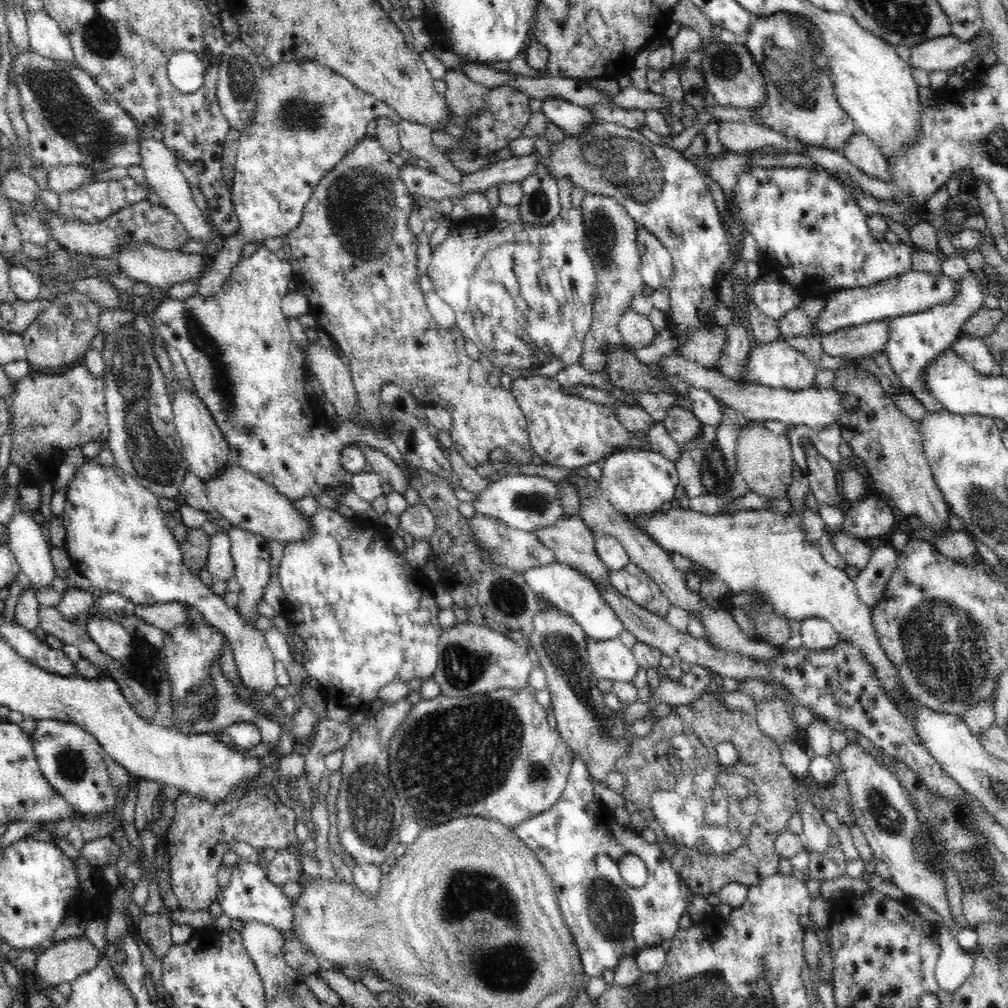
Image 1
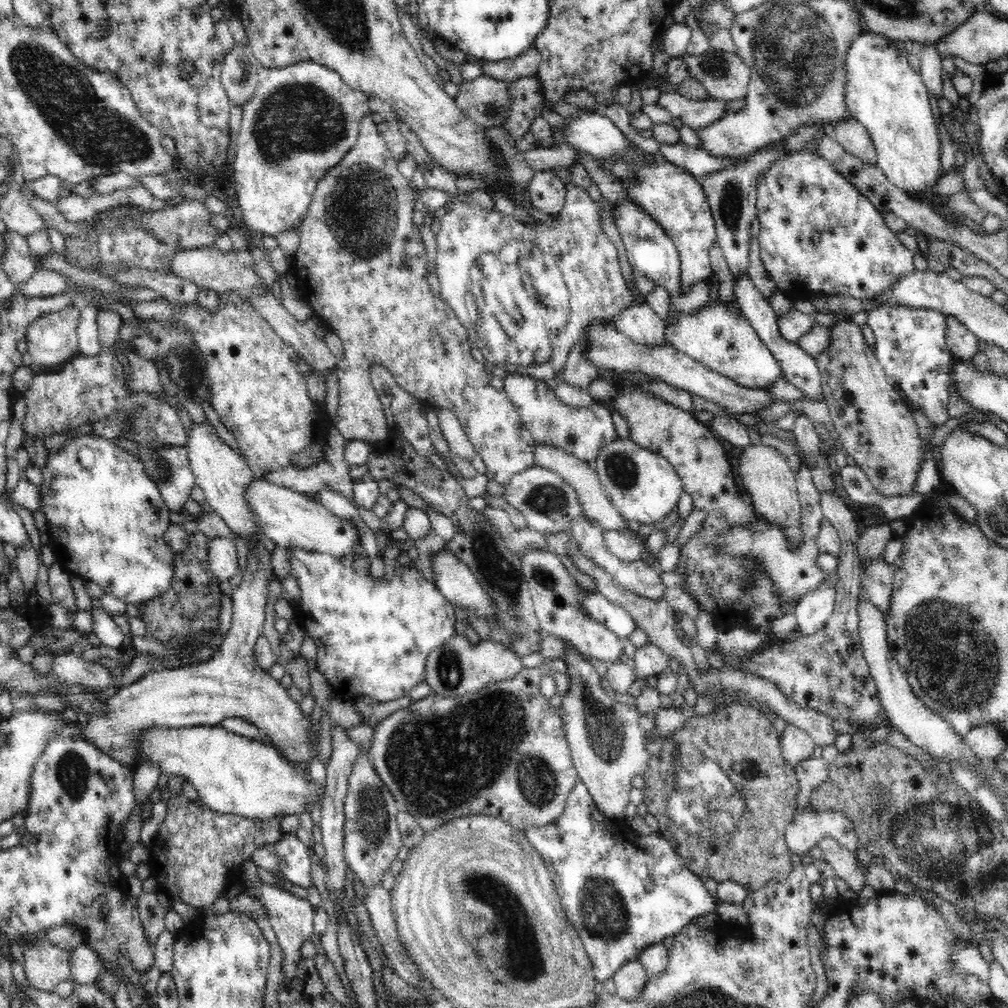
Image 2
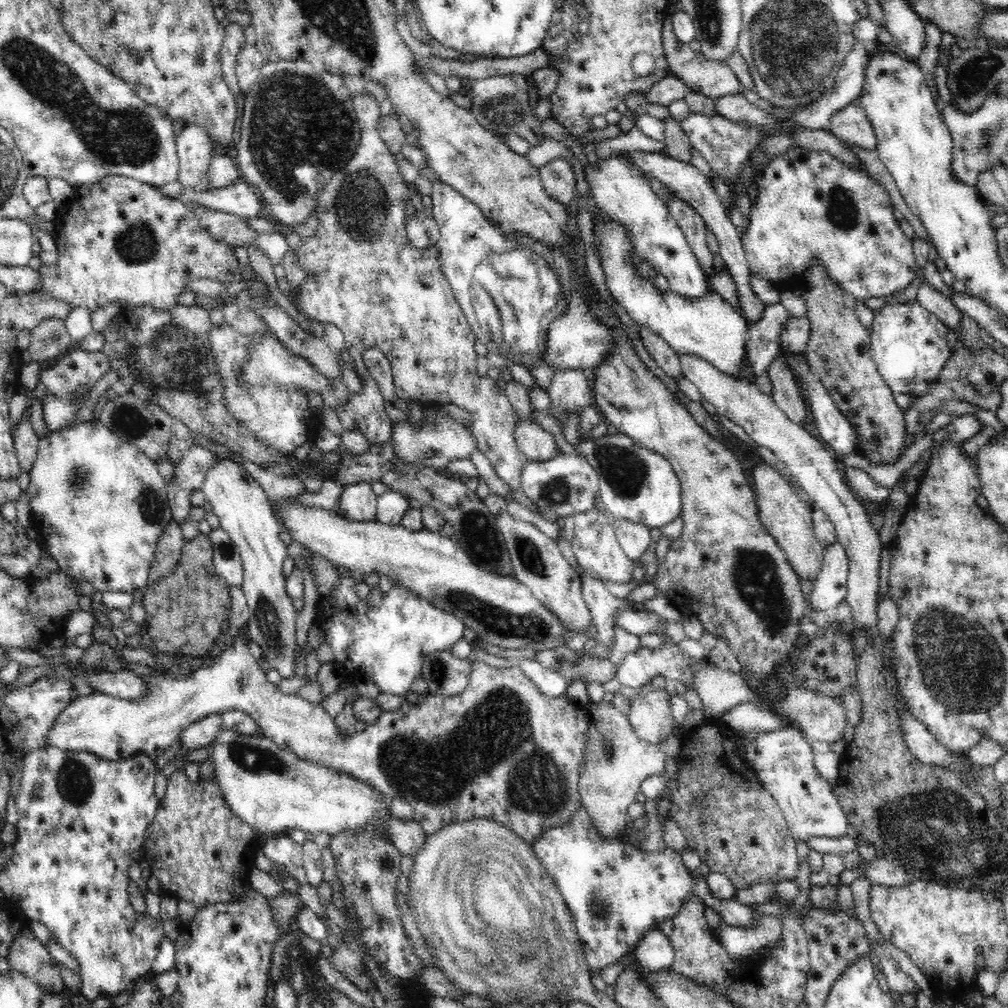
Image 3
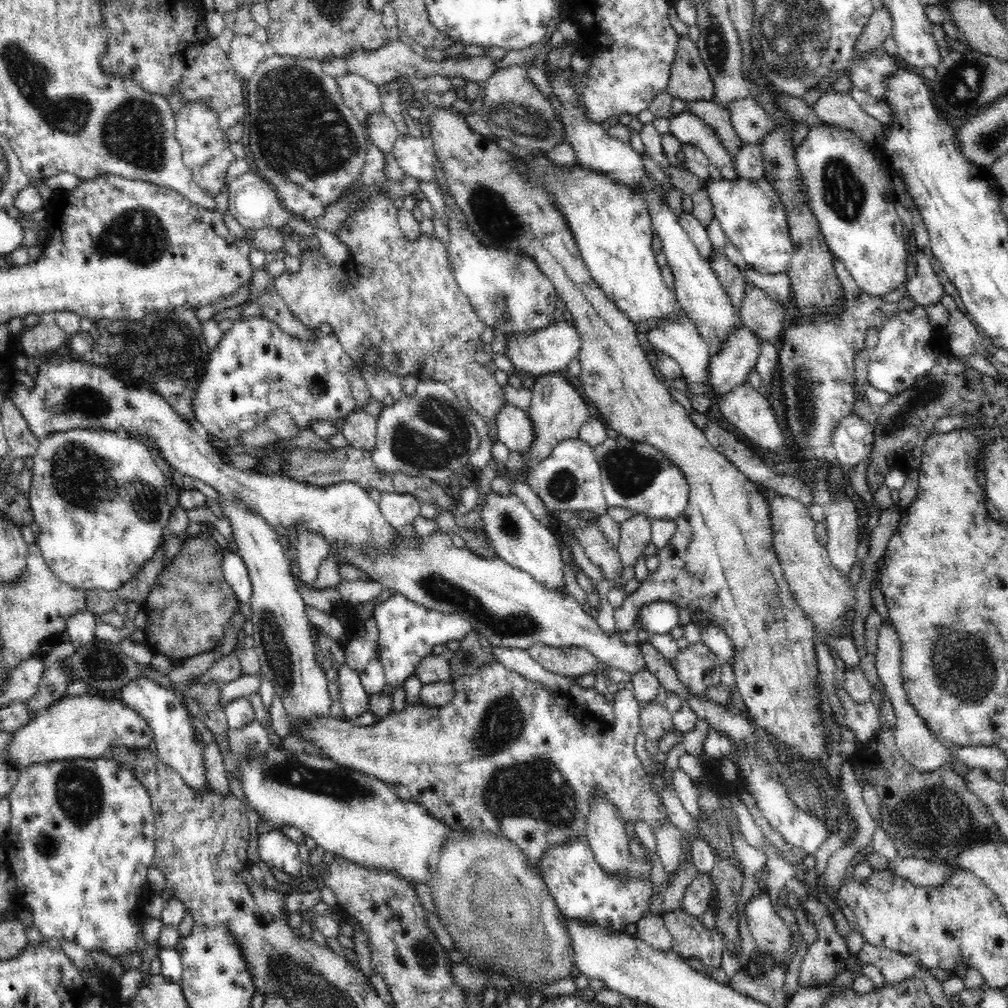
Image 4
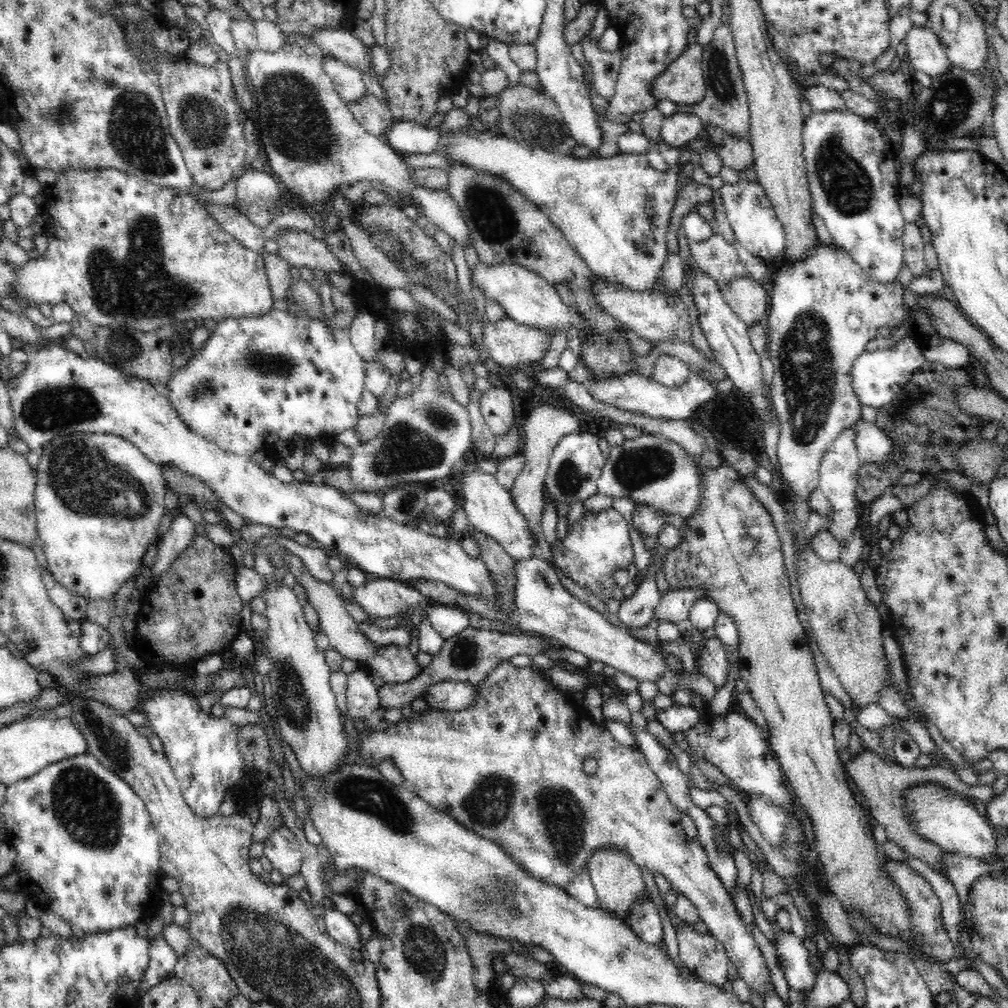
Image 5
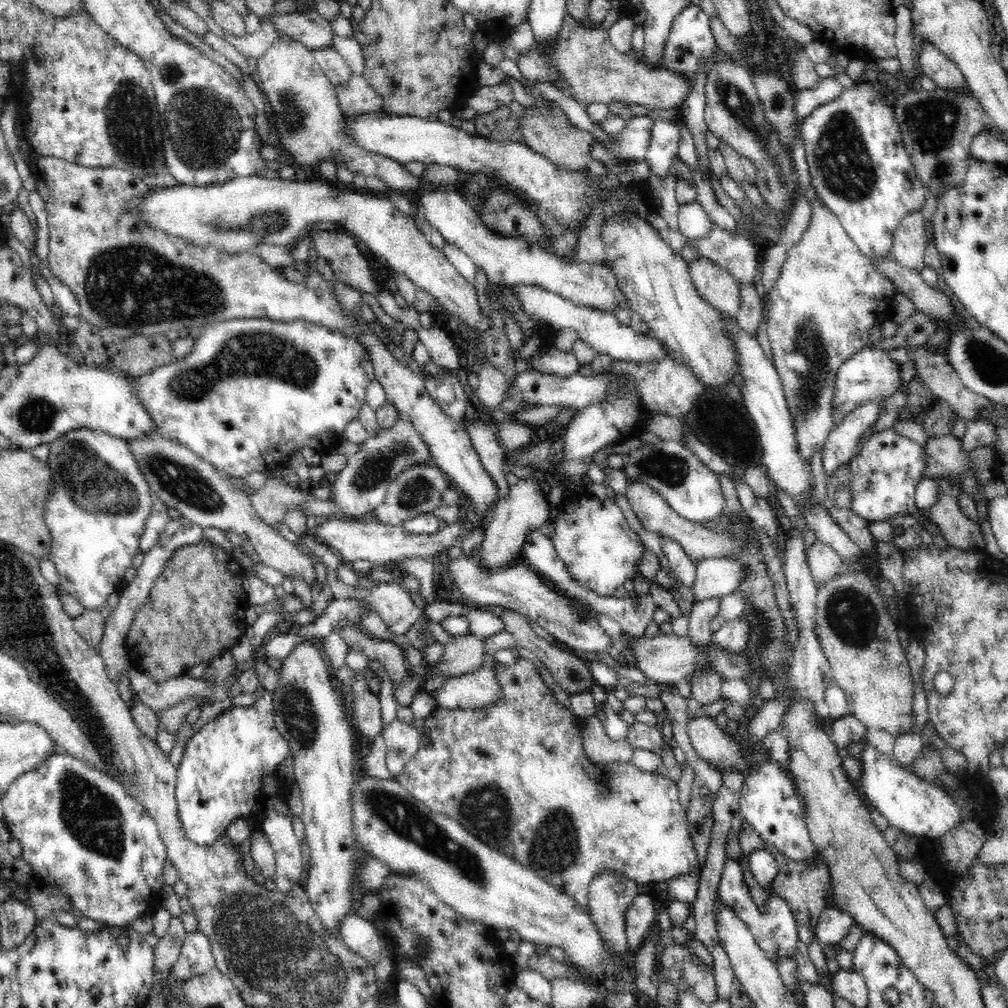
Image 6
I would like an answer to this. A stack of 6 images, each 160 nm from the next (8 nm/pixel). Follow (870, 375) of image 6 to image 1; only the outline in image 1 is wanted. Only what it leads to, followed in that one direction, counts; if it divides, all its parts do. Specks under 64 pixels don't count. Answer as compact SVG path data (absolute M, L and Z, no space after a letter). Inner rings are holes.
M974 271L963 276L958 285L958 296L952 302L944 302L944 304L936 304L932 308L924 311L913 312L910 314L895 316L887 319L888 336L885 344L885 354L890 362L894 374L900 384L922 403L925 411L944 412L946 407L941 406L940 402L935 402L927 390L923 390L923 384L919 380L919 376L923 373L925 366L930 361L936 360L946 349L951 348L952 341L955 336L962 330L962 325L968 320L982 305L988 294L982 290L982 283L979 282L980 277L976 277Z

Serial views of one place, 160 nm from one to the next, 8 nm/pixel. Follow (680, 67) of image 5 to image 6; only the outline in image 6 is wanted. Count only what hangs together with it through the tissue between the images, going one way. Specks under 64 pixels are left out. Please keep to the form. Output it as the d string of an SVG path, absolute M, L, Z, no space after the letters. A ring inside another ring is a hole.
M614 11L595 29L582 28L569 14L564 18L560 28L559 44L550 51L538 51L537 44L530 52L518 54L517 66L520 74L532 82L551 82L562 73L572 88L572 98L584 106L593 102L610 105L611 102L624 102L624 105L638 105L650 109L679 108L692 88L694 79L674 69L652 68L646 66L627 53L613 48L610 41L609 28L622 19L622 14Z

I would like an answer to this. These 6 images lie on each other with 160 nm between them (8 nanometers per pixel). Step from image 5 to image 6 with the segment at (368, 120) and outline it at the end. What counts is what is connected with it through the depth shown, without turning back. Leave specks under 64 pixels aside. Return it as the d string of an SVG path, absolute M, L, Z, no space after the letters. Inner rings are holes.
M352 73L347 83L335 85L339 106L346 118L360 114L384 113L383 98L363 75Z

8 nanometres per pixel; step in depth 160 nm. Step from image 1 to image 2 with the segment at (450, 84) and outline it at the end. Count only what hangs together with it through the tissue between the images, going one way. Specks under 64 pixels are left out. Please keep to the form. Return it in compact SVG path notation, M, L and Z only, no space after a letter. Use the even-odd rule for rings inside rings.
M481 75L471 81L464 79L458 86L455 104L473 122L489 129L506 120L511 101L506 81Z

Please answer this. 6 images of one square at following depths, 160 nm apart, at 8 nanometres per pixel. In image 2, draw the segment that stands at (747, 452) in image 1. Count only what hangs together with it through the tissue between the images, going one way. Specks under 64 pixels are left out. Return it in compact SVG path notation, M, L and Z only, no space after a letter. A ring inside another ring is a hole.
M750 444L744 447L744 452L740 456L740 466L738 466L739 478L746 486L746 493L751 498L753 508L759 519L773 522L787 530L787 536L792 542L802 540L802 529L798 518L800 518L800 502L797 494L797 480L790 466L782 460L780 452L772 446L762 446L762 444Z

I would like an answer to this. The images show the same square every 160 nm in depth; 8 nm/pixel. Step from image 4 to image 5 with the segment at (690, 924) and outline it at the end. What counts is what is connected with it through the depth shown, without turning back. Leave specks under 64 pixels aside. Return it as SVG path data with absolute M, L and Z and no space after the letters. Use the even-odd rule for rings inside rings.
M682 921L678 925L677 944L681 960L690 971L710 985L724 987L729 959L722 943L711 935L696 932L693 925Z

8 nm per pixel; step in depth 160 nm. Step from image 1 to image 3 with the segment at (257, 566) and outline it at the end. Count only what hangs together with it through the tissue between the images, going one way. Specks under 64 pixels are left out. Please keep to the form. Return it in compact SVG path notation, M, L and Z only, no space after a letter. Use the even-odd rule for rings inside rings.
M238 634L233 642L234 646L224 649L212 666L208 666L208 668L198 667L196 672L190 672L190 676L178 678L178 676L168 674L168 676L148 678L148 686L145 686L145 690L147 691L140 697L122 699L120 697L104 694L100 691L82 690L82 692L78 694L78 697L64 708L62 714L55 720L47 744L56 745L60 749L75 749L80 752L92 752L95 753L96 756L106 760L121 761L130 759L131 756L138 755L146 755L148 758L155 760L158 754L162 753L170 744L180 738L182 732L184 732L188 726L194 724L194 722L198 722L198 720L202 720L205 716L214 713L224 715L224 713L228 711L244 711L244 714L250 715L250 717L256 721L257 728L260 733L262 733L263 737L268 739L272 738L272 741L280 746L280 748L288 749L294 752L296 756L308 760L308 762L314 763L316 766L322 766L339 773L352 775L354 778L360 779L362 782L368 784L368 786L374 787L378 791L382 791L382 794L384 794L388 800L399 798L408 801L413 808L416 820L420 821L420 826L424 827L424 831L426 831L428 835L438 832L440 828L444 828L444 826L450 824L450 822L460 822L462 820L470 820L470 818L484 818L486 820L493 820L513 830L528 844L533 844L533 841L536 840L537 836L541 832L544 832L544 830L562 825L565 821L568 821L569 817L573 814L573 810L577 808L577 804L581 800L579 787L580 768L582 768L582 762L584 762L584 748L586 748L586 744L589 742L589 735L586 729L586 707L570 703L566 696L546 696L543 692L540 692L540 689L527 677L526 673L524 673L519 666L496 668L483 661L474 661L469 676L469 683L460 694L447 697L428 694L422 697L420 701L414 701L412 703L406 700L399 709L383 712L372 724L367 724L366 729L362 730L362 732L348 734L347 736L347 734L343 734L343 732L339 730L338 725L334 723L334 719L328 715L321 703L309 702L306 699L302 699L298 694L282 696L280 690L278 690L278 686L270 683L268 679L266 679L266 673L258 668L258 664L256 664L257 658L252 656L250 647L248 647L249 642L249 639L242 639Z

